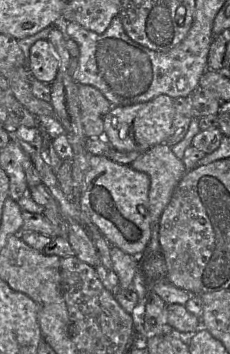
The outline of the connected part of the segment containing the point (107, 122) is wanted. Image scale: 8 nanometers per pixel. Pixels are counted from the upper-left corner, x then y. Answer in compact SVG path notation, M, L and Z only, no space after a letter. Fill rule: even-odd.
M160 95L144 103L113 106L104 118L103 137L118 151L143 153L153 146L165 144L171 134L173 118L173 99L167 95Z

